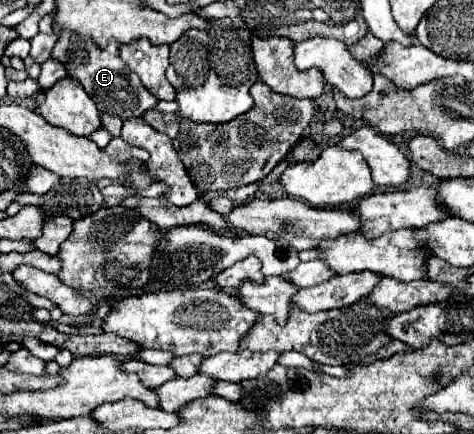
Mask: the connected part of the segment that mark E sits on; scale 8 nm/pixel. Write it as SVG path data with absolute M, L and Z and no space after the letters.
M38 33L34 39L30 39L30 43L32 43L30 57L36 59L36 63L44 63L46 59L50 59L50 53L54 59L62 59L62 63L66 63L68 75L82 83L82 87L94 99L100 113L116 115L122 121L128 121L132 117L140 117L144 111L152 109L158 103L158 99L142 85L140 77L136 73L132 73L128 69L128 65L120 59L116 41L108 41L106 49L98 49L92 39L86 39L82 35L60 35L60 39L58 41L56 39L58 39L56 33L50 33L50 35Z

